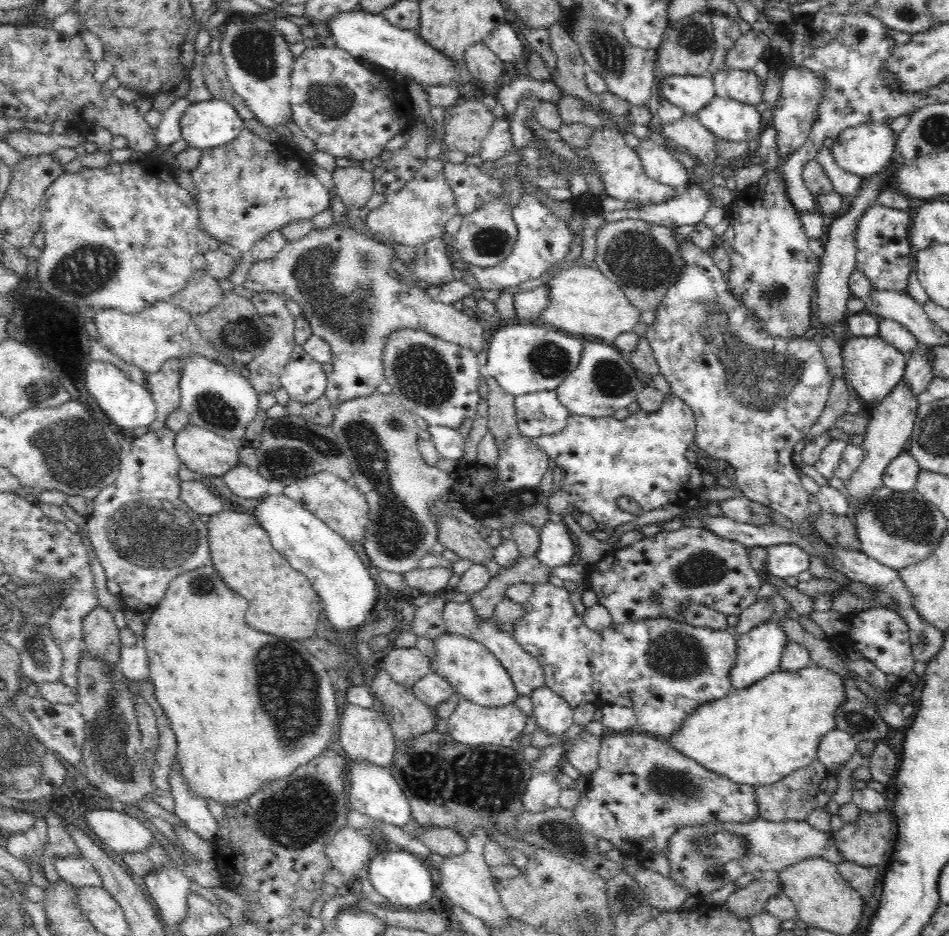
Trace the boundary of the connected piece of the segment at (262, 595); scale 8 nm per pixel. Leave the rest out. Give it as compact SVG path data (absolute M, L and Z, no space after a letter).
M224 508L220 514L210 518L208 534L208 544L212 550L210 566L214 566L230 590L246 598L250 604L246 616L250 628L300 642L302 638L308 640L316 636L318 614L322 610L318 592L314 592L306 576L300 576L296 570L292 570L284 556L276 552L268 534L254 520L254 514L240 514Z

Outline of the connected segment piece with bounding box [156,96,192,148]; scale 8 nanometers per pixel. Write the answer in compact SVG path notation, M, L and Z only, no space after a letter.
M180 96L180 98L176 98L176 100L170 104L170 108L162 114L160 126L156 128L158 146L170 148L174 142L180 142L180 140L182 140L180 120L182 120L184 112L186 112L190 106L192 106L192 102L190 102L186 96Z

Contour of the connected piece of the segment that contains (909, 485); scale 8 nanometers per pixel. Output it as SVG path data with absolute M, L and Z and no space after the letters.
M904 452L888 464L886 474L882 476L884 486L888 486L896 492L912 492L918 484L920 470L922 470L920 464L916 464L916 460Z

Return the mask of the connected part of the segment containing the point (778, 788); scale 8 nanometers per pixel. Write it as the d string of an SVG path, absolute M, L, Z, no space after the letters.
M814 760L808 768L802 768L802 770L788 774L782 782L776 782L772 786L758 786L756 788L756 802L758 802L760 818L772 820L772 822L806 820L812 810L820 808L816 802L816 794L820 792L820 784L826 776L828 776L826 768L818 760Z

